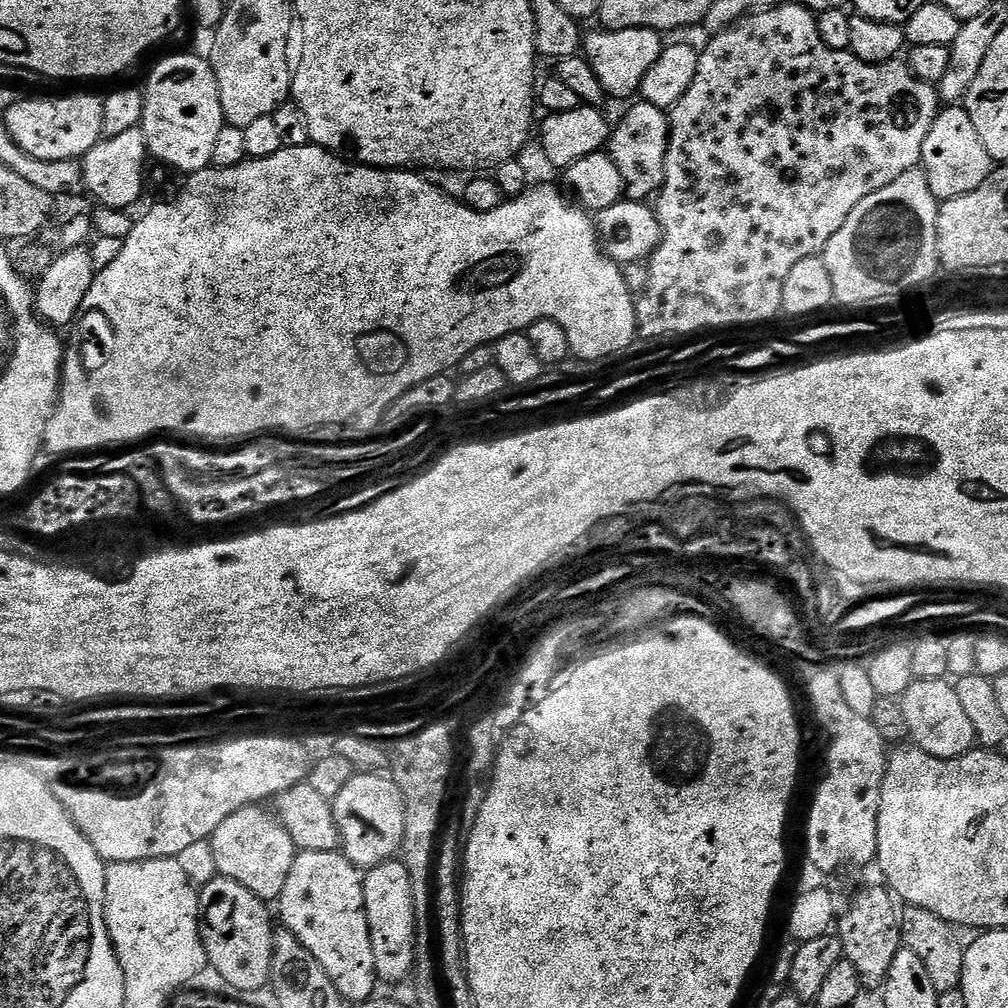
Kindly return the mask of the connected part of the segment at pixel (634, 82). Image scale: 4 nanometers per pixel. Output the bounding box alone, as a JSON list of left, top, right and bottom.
[582,28,665,101]

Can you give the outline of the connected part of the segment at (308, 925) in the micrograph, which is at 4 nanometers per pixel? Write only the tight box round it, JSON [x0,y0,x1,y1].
[278,850,378,1006]

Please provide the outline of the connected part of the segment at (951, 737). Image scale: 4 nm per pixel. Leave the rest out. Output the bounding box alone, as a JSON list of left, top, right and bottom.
[898,678,973,760]

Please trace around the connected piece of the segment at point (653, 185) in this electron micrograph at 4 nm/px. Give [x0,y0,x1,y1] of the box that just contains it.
[606,100,669,202]

